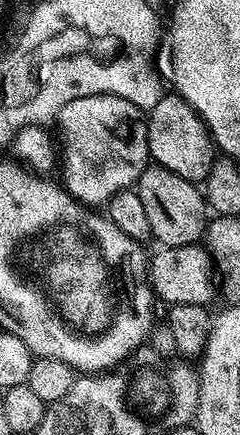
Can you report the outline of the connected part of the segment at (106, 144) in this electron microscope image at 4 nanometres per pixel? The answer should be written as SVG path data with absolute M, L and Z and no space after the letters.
M95 94L82 96L78 100L70 100L70 104L66 104L60 110L59 126L58 142L62 147L62 166L64 162L62 185L85 206L103 207L114 192L135 187L140 180L140 173L143 172L145 166L149 165L148 120L145 111L138 109L130 100L113 94Z

